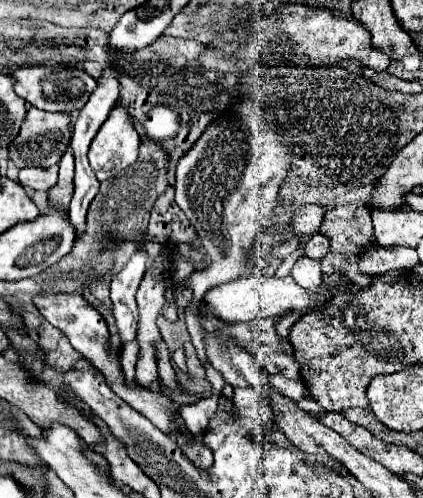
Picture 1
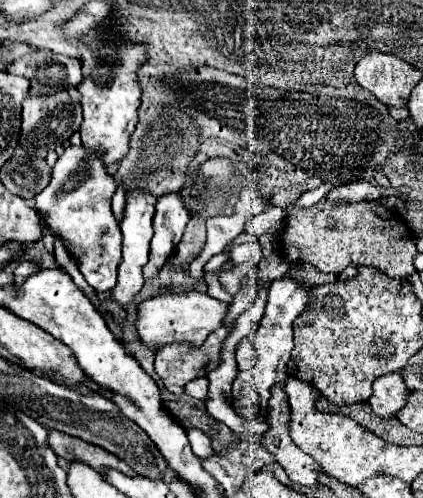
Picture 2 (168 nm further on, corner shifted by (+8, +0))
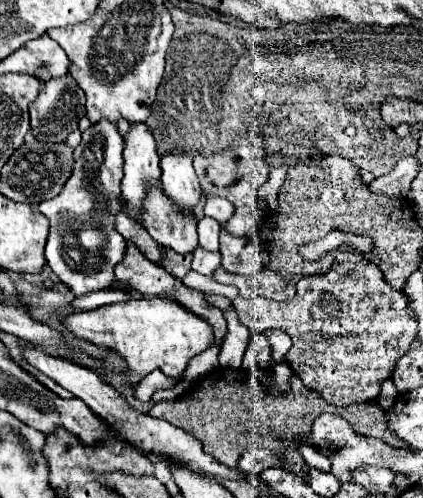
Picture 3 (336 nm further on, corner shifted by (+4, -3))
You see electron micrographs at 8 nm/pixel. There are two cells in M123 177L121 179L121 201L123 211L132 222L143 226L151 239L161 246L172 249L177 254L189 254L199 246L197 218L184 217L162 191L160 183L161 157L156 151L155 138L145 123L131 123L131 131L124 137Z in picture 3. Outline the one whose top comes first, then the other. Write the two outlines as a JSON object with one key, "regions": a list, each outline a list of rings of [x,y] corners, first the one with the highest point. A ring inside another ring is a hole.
{"regions":[[[[131,123],[131,131],[124,137],[123,177],[121,179],[121,201],[123,211],[132,222],[143,226],[144,201],[151,189],[158,187],[161,178],[161,157],[156,151],[155,138],[145,123]]],[[[161,185],[154,187],[144,201],[143,227],[151,239],[177,254],[189,254],[199,246],[197,218],[184,217],[167,198]]]]}

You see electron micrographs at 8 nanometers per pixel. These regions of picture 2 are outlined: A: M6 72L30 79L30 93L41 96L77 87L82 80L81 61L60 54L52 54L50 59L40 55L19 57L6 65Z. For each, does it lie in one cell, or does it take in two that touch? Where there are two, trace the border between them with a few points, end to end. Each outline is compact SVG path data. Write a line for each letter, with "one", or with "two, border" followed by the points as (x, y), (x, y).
A: one

